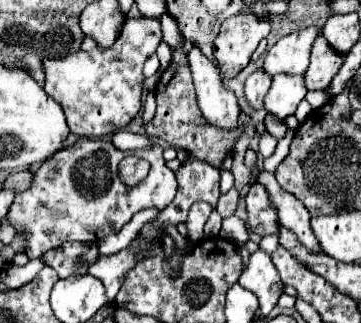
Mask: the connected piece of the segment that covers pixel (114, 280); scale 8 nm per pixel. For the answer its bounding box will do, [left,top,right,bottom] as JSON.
[87,242,135,300]

